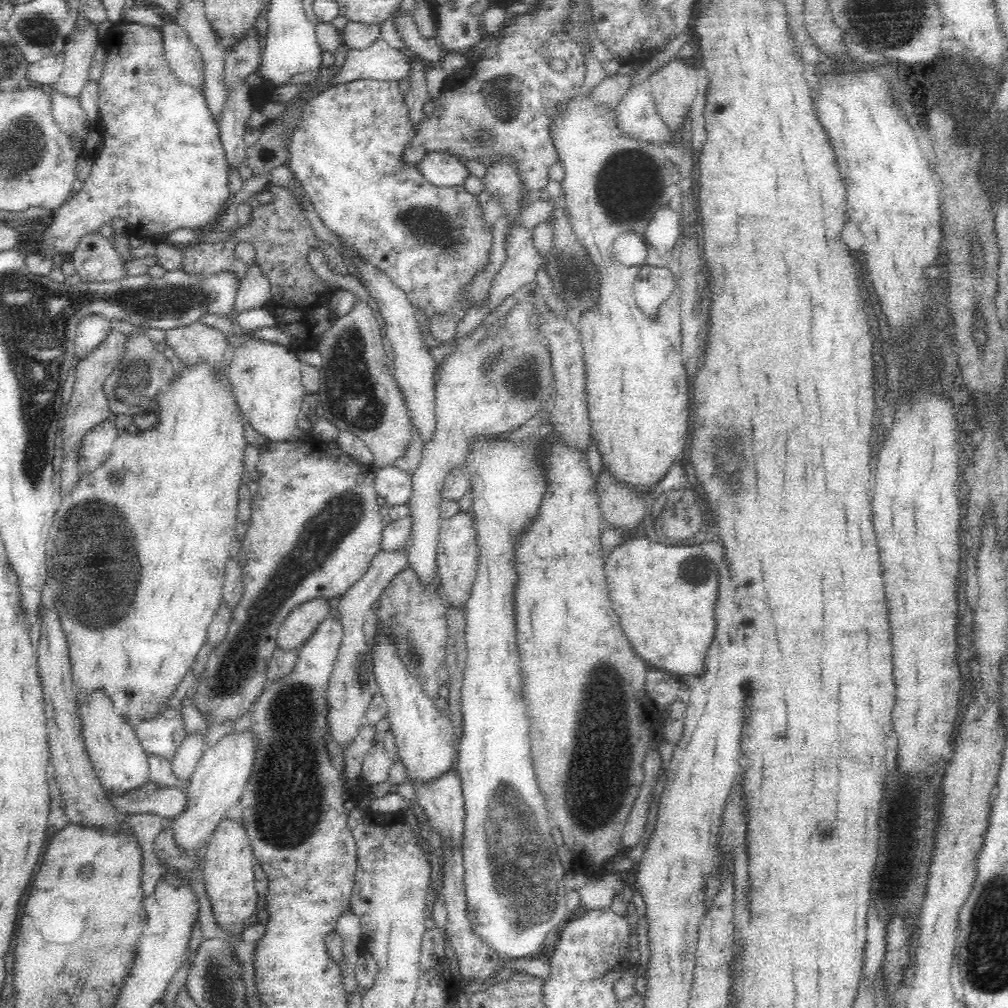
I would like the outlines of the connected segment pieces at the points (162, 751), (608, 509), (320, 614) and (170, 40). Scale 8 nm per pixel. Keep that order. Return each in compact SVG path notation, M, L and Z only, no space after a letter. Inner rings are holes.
M167 708L158 718L136 723L135 733L147 756L160 756L171 764L186 738L178 710Z
M604 468L595 479L604 525L612 524L626 539L642 533L641 524L645 517L646 496L633 494L628 487L614 483L612 475L608 474Z
M318 596L292 609L277 632L277 647L284 652L299 651L312 640L320 623L328 618L328 598Z
M163 22L160 29L163 32L165 56L175 75L184 84L203 92L207 77L204 76L204 61L200 51L176 23Z

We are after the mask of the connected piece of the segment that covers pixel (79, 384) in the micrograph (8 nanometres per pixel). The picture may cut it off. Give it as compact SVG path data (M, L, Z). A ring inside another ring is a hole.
M116 329L104 339L90 355L79 360L76 368L76 379L74 382L73 393L70 400L64 404L63 418L61 420L62 438L62 464L56 467L56 471L61 476L60 494L61 496L70 495L77 487L82 477L80 468L81 458L80 449L83 446L84 436L88 434L91 428L94 428L100 421L112 417L109 409L109 402L104 392L105 380L112 374L112 371L122 363L123 356L127 355L127 340L130 336L124 335Z

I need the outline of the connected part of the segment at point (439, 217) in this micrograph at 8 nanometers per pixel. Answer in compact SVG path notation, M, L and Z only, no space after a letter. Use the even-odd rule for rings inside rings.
M358 78L358 80L352 80L352 82L332 84L324 92L318 93L303 108L302 116L303 119L293 130L293 135L291 136L290 158L287 161L287 166L300 182L300 185L304 185L304 191L308 193L308 197L312 198L315 211L325 227L335 233L344 248L352 251L352 254L356 255L360 262L368 263L368 266L372 267L373 270L384 274L390 283L405 293L414 308L422 310L422 314L428 320L432 317L440 317L440 319L452 317L457 324L466 316L466 312L470 308L484 308L488 304L488 299L492 297L490 295L490 292L492 292L491 284L495 276L490 280L489 292L482 301L474 301L471 286L477 274L481 273L490 264L490 252L492 252L492 240L494 240L492 238L493 232L488 226L484 226L484 210L478 204L477 191L471 192L464 187L436 187L436 185L428 183L424 173L420 173L420 164L422 162L407 160L406 150L411 146L412 139L418 135L418 123L411 116L406 97L404 99L402 92L400 92L398 81Z

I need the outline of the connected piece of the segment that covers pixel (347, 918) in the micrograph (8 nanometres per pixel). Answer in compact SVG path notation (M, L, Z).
M348 909L337 922L335 931L340 935L342 943L342 956L337 961L342 973L340 984L349 995L351 992L360 991L355 975L356 963L362 950L362 928L358 916Z

